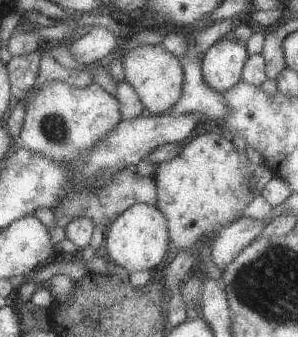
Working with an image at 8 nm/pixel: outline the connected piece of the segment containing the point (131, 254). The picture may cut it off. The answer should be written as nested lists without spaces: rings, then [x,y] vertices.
[[[133,204],[109,223],[105,234],[105,250],[111,261],[127,273],[142,272],[155,268],[165,258],[169,246],[167,220],[153,205]]]

